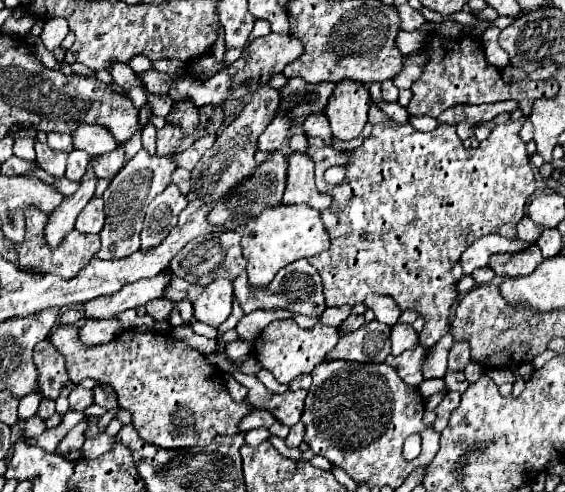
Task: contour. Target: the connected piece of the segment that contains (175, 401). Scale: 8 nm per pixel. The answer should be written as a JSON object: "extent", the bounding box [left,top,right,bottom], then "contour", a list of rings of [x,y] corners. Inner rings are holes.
{"extent":[49,326,255,448],"contour":[[[57,326],[49,336],[49,342],[59,350],[59,354],[63,354],[71,382],[79,384],[83,378],[95,378],[101,384],[111,384],[115,388],[119,406],[133,414],[135,430],[149,444],[155,444],[159,448],[191,448],[191,446],[205,448],[215,440],[215,436],[241,432],[239,430],[241,418],[253,412],[255,406],[247,398],[243,402],[235,402],[227,392],[221,370],[209,364],[201,352],[191,350],[183,342],[173,342],[157,332],[129,332],[127,336],[129,336],[127,340],[119,336],[113,342],[87,348],[79,338],[79,326]],[[185,410],[191,412],[189,426],[181,426],[183,422],[181,414]]]}

